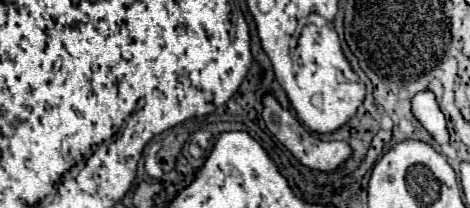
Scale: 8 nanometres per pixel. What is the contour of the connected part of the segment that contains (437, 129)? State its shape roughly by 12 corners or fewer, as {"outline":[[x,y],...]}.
{"outline":[[433,93],[413,97],[413,115],[439,141],[447,141],[445,115]]}

